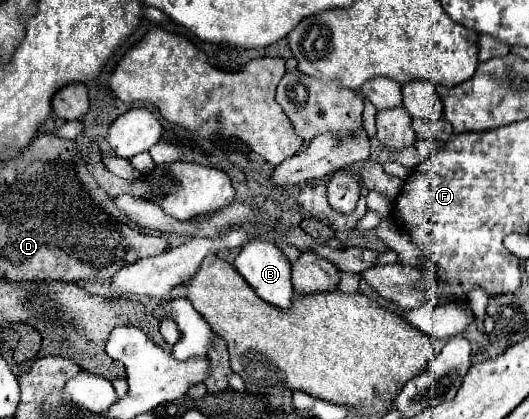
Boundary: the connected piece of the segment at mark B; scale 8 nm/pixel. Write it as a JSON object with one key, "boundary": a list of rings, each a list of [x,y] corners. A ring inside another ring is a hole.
{"boundary":[[[251,237],[241,245],[241,251],[237,253],[233,267],[241,273],[241,277],[255,289],[255,293],[265,299],[267,303],[275,307],[289,307],[293,297],[293,285],[291,285],[291,263],[283,255],[283,251],[261,237]]]}

